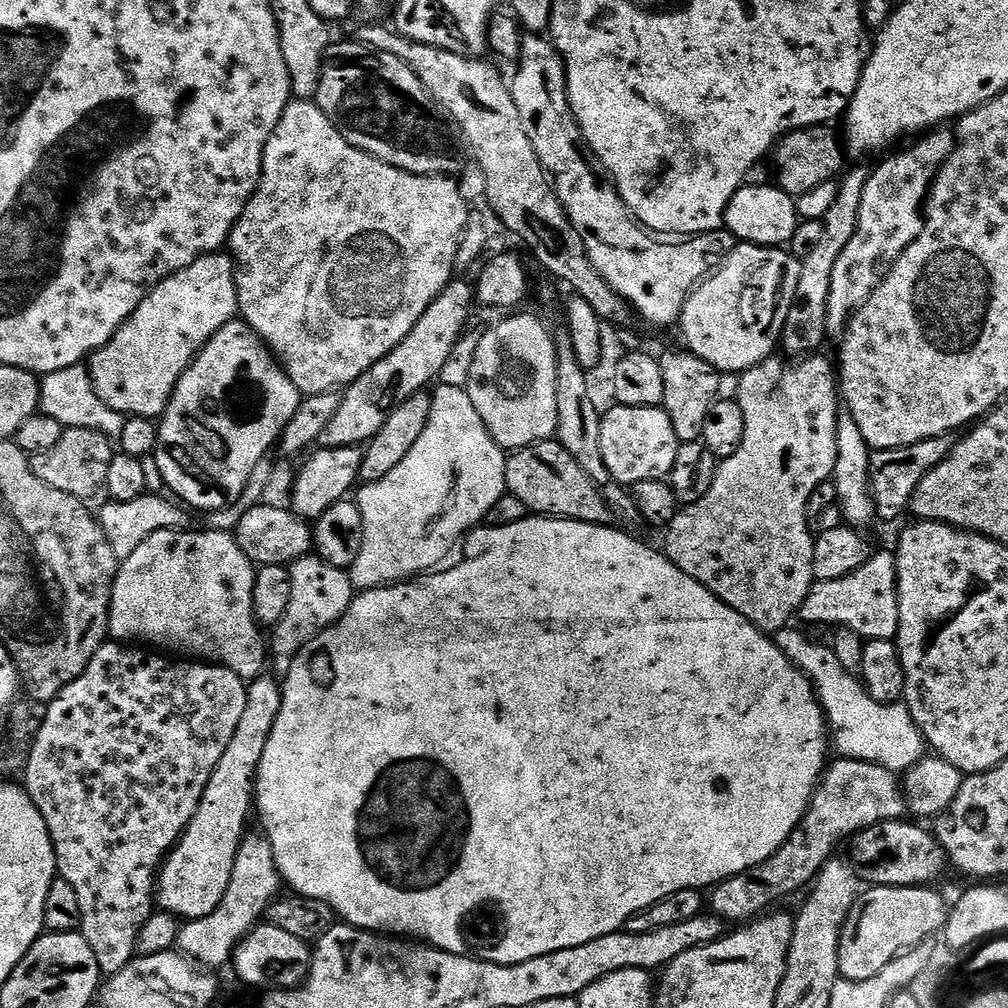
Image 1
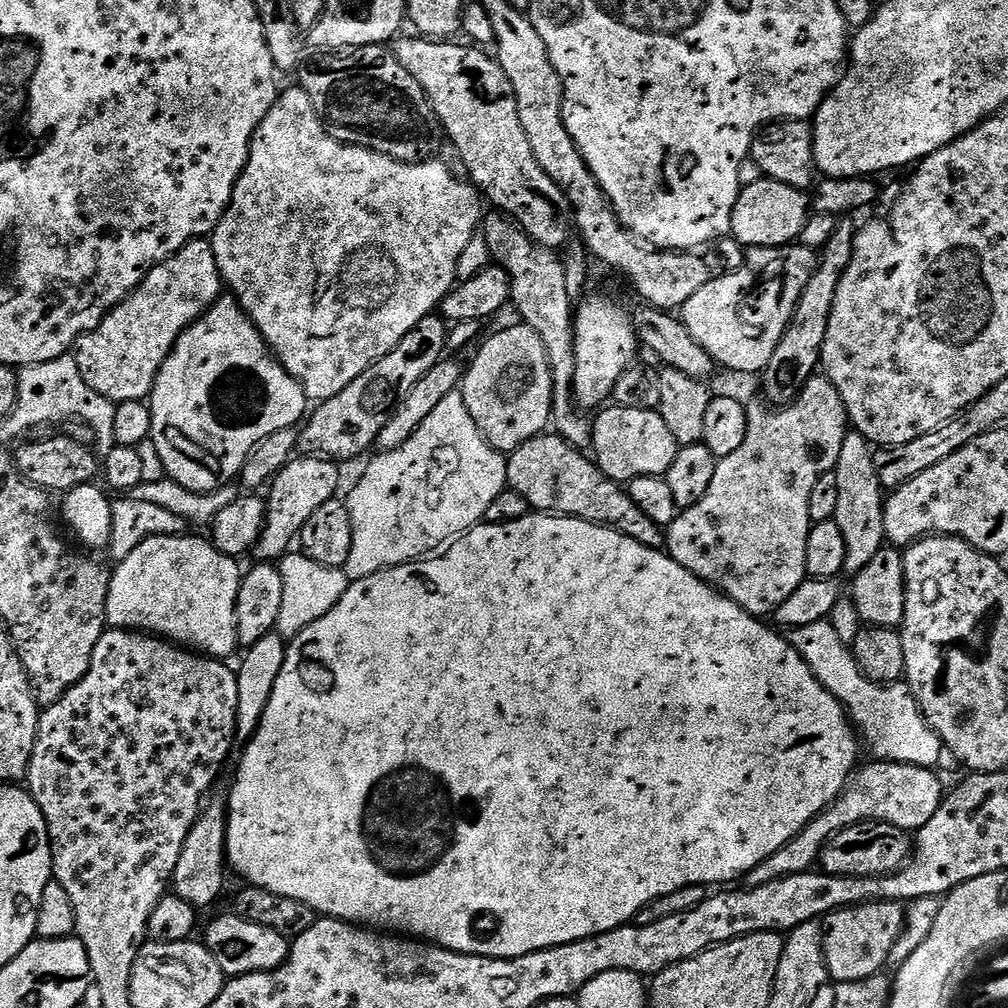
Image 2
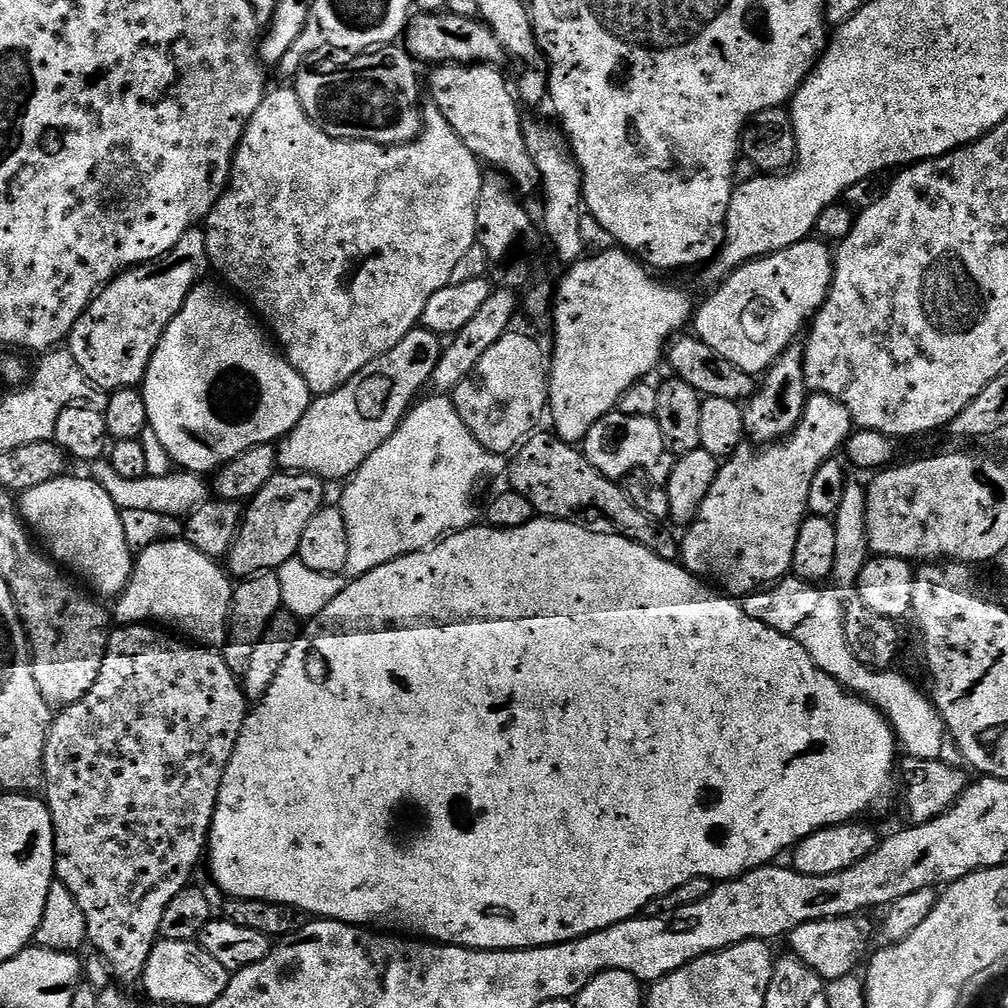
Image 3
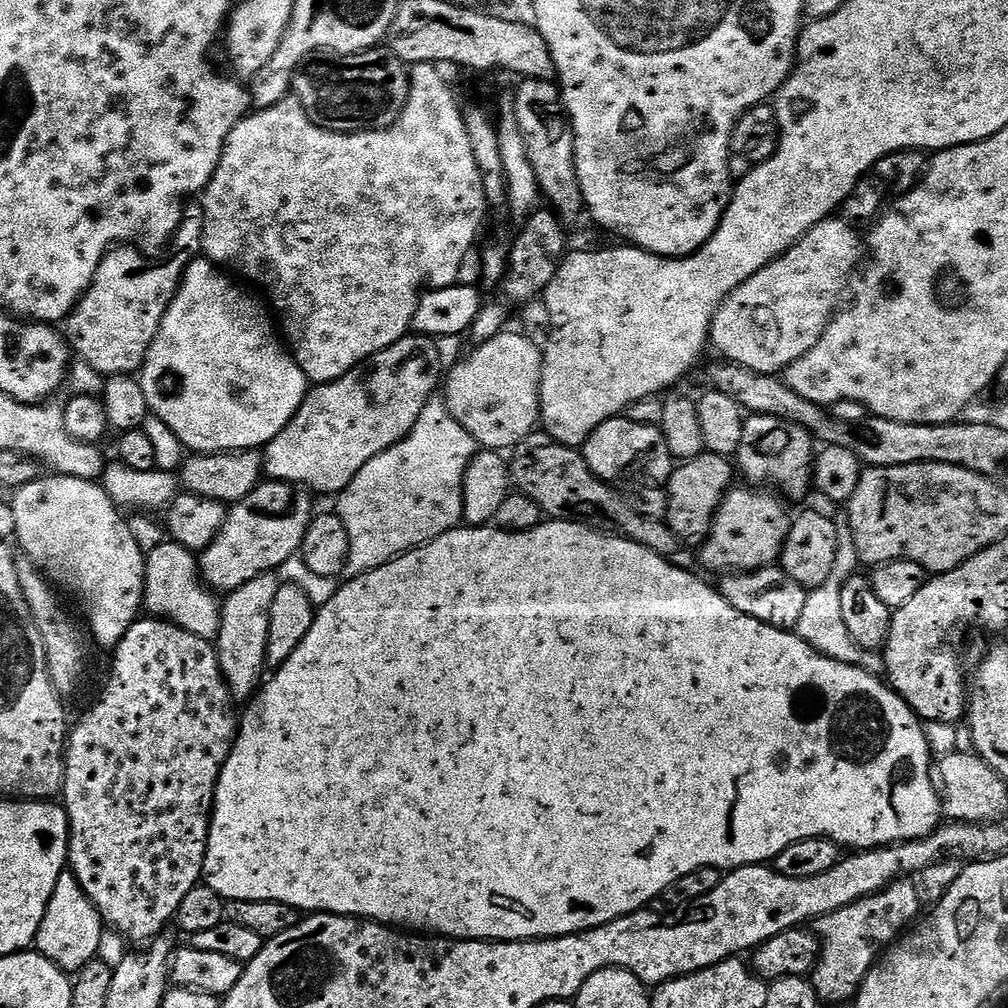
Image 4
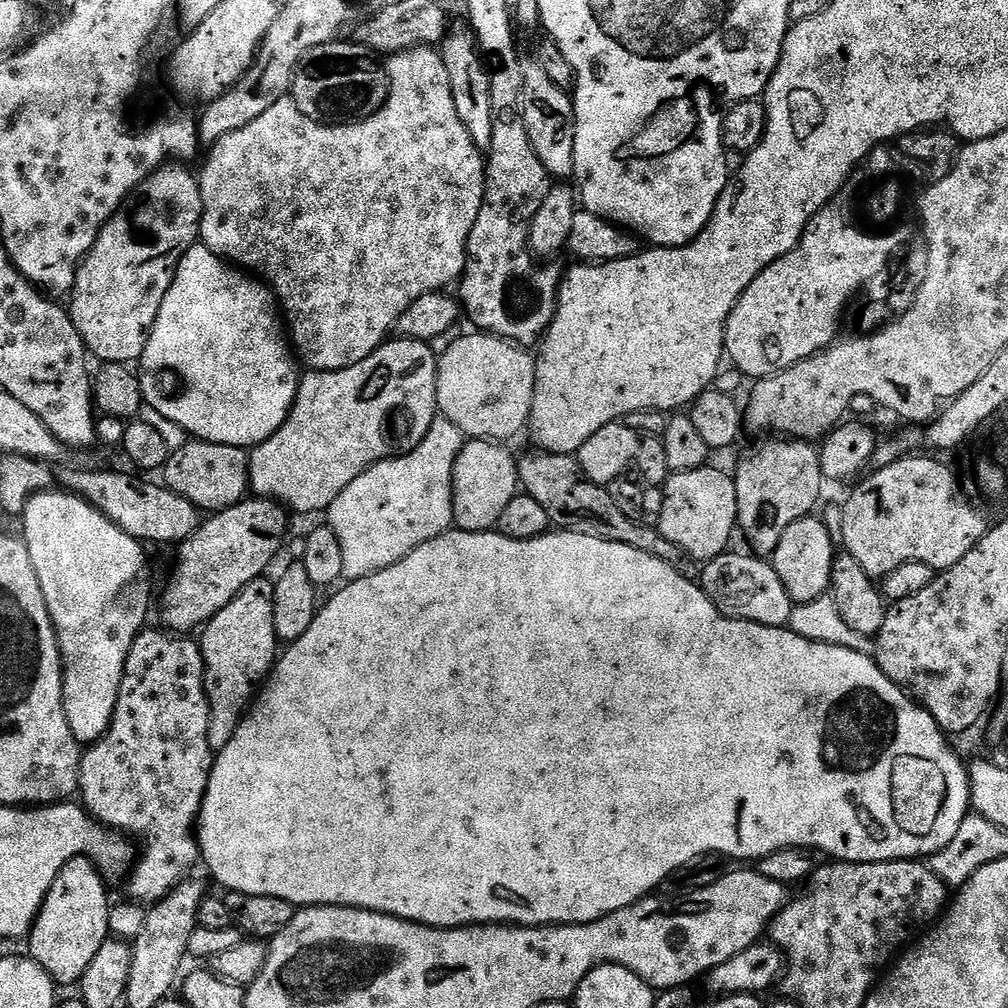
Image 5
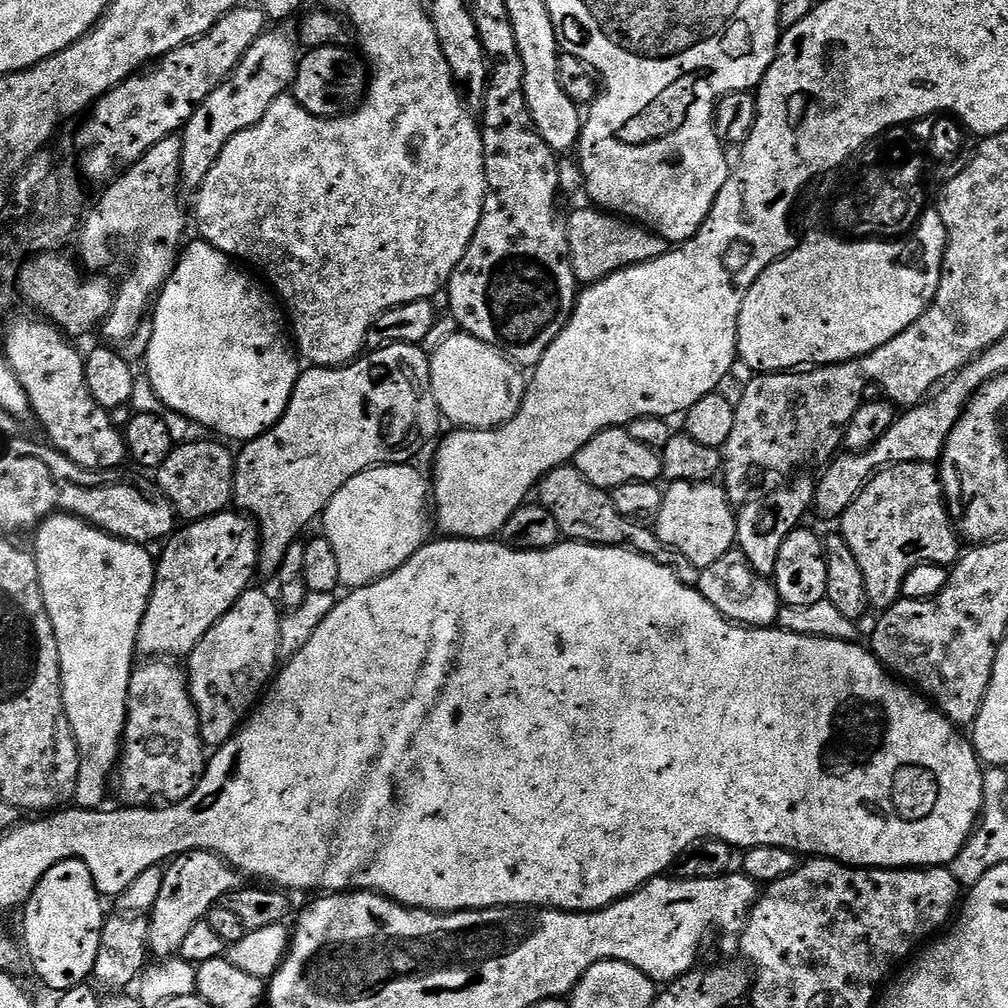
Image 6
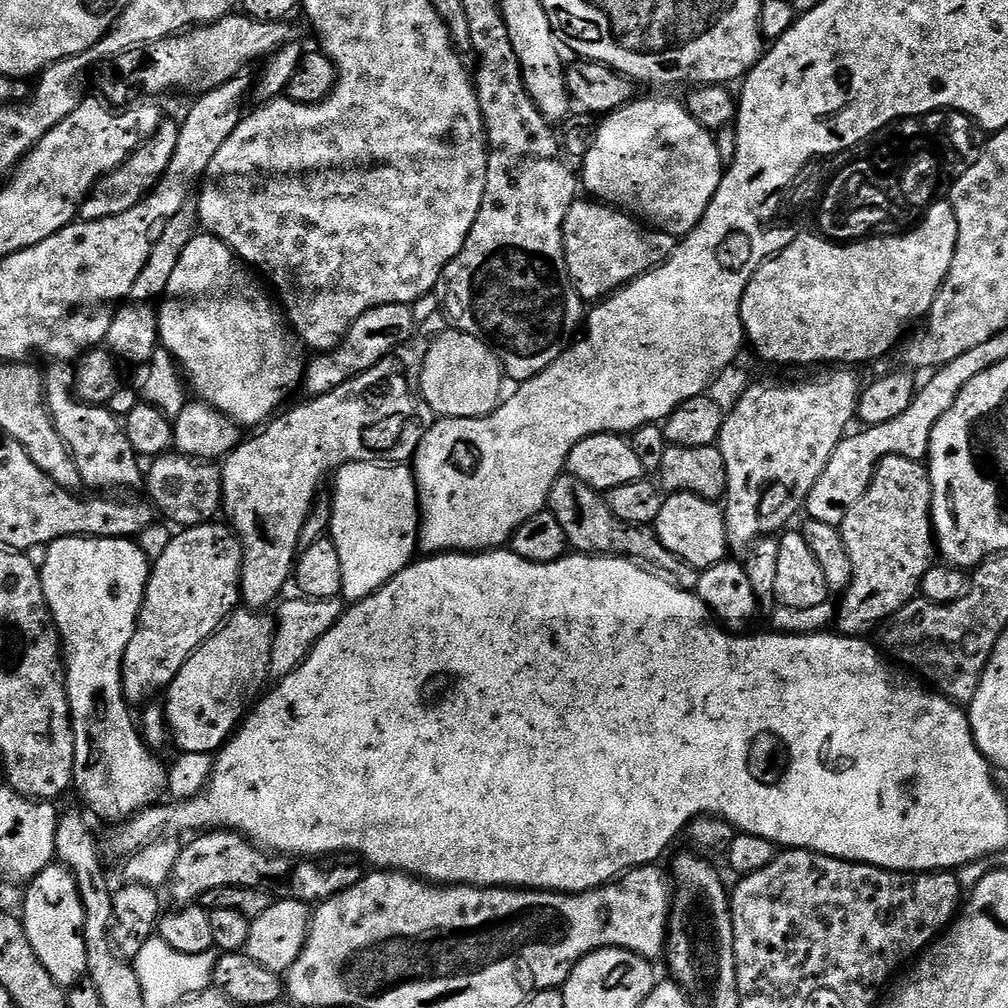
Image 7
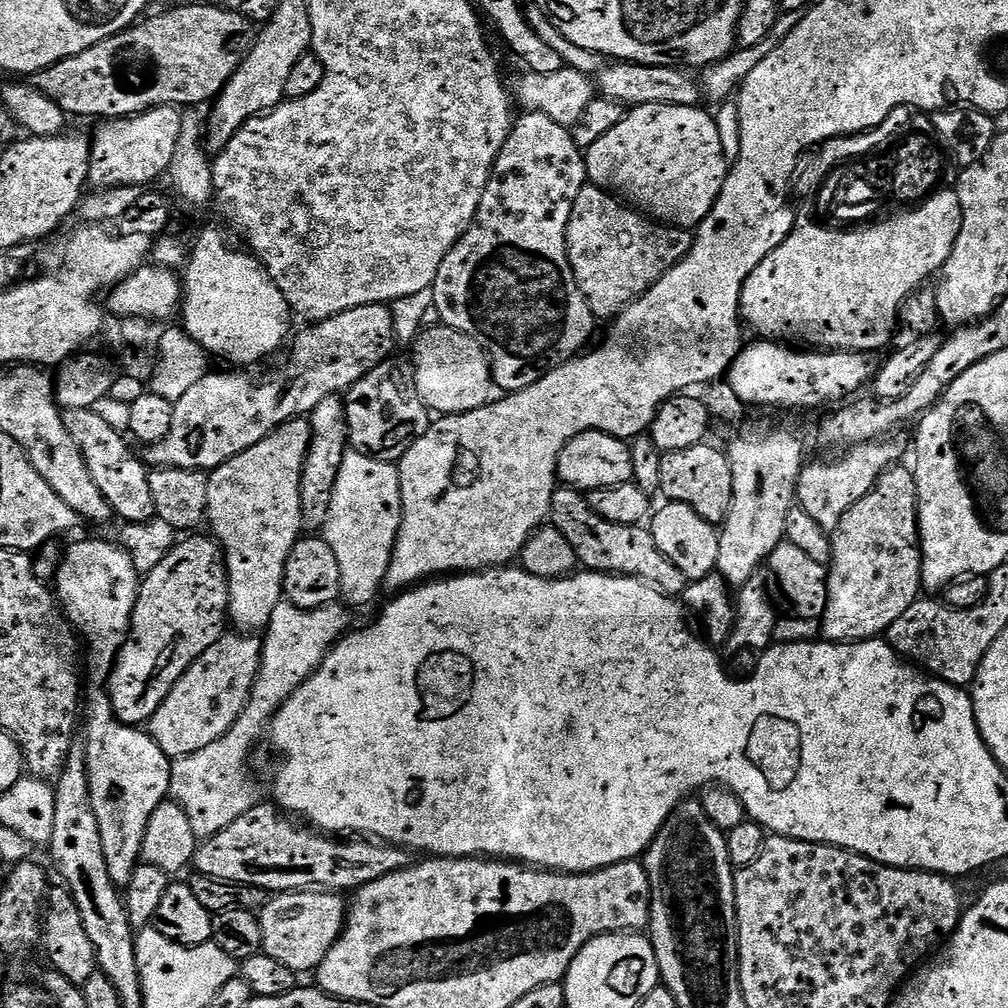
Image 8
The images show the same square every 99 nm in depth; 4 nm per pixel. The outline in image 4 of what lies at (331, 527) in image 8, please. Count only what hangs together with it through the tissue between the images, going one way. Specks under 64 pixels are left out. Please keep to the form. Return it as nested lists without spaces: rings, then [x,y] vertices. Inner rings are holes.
[[[443,399],[429,400],[428,407],[422,410],[408,437],[366,462],[347,488],[339,493],[338,514],[342,522],[346,522],[346,534],[350,534],[350,558],[346,562],[344,576],[365,576],[370,570],[386,566],[403,552],[420,548],[434,538],[461,527],[464,519],[464,475],[477,451],[474,438],[458,426]]]

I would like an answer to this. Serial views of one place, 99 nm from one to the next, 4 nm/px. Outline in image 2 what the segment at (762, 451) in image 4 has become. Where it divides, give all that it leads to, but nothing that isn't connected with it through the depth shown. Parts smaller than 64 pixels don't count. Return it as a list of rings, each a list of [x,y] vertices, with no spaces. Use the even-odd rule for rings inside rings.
[[[844,218],[837,223],[830,242],[826,242],[826,246],[819,253],[816,272],[810,282],[806,282],[806,290],[802,290],[798,306],[794,306],[794,314],[782,334],[782,342],[778,342],[778,350],[774,350],[774,355],[763,370],[764,392],[768,395],[766,400],[769,405],[783,406],[792,403],[799,396],[800,389],[808,383],[808,379],[817,375],[822,342],[826,342],[826,326],[830,326],[834,294],[854,250],[854,238],[858,228],[850,221],[852,220]]]

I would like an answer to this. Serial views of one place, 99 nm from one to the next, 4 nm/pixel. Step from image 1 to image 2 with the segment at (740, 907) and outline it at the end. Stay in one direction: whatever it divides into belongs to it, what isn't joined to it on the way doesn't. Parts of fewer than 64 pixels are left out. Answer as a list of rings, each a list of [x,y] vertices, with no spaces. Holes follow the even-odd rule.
[[[873,759],[872,764],[857,767],[856,771],[844,783],[844,789],[830,807],[819,812],[805,828],[782,850],[774,850],[770,858],[758,862],[754,870],[750,870],[746,877],[749,888],[766,886],[766,882],[781,880],[783,876],[797,876],[803,872],[811,872],[817,867],[820,851],[831,836],[846,830],[855,824],[864,824],[868,820],[877,820],[889,824],[909,834],[919,832],[934,814],[938,814],[938,806],[944,800],[946,787],[935,775],[931,768],[899,764],[889,760]]]

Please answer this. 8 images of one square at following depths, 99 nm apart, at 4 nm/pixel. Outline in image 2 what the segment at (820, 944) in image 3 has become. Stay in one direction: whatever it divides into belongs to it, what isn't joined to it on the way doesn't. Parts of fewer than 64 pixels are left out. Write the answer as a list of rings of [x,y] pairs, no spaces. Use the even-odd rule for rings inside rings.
[[[872,900],[868,904],[855,904],[830,912],[822,920],[824,961],[828,974],[836,984],[858,982],[881,971],[880,968],[896,951],[896,943],[904,929],[903,903],[894,900]]]

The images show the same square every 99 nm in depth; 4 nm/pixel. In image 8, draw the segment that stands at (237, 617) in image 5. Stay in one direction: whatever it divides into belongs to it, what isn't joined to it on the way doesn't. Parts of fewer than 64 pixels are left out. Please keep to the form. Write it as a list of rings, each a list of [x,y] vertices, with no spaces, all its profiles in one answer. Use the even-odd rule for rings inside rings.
[[[235,635],[220,636],[206,654],[199,656],[186,674],[178,678],[162,706],[158,706],[148,721],[147,731],[168,757],[194,754],[194,750],[202,750],[210,746],[210,742],[218,742],[218,738],[222,738],[222,734],[226,734],[242,714],[260,669],[262,644],[255,635]]]

